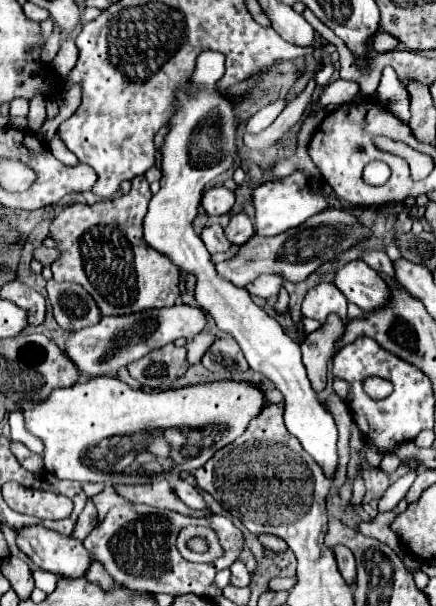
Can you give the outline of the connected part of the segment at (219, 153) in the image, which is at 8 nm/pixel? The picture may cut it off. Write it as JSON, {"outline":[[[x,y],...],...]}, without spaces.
{"outline":[[[202,52],[196,60],[194,78],[190,88],[196,86],[202,92],[188,94],[178,92],[178,112],[170,120],[170,132],[162,146],[162,188],[152,196],[148,214],[144,216],[144,240],[156,252],[168,256],[176,268],[186,274],[194,274],[196,288],[194,298],[198,306],[208,312],[216,326],[234,336],[240,344],[248,364],[252,370],[266,374],[276,388],[284,394],[286,412],[284,422],[290,434],[294,434],[304,450],[324,468],[326,476],[334,474],[336,468],[336,438],[338,430],[334,418],[326,412],[326,408],[318,402],[316,392],[310,386],[306,376],[306,368],[302,364],[302,354],[298,342],[294,342],[282,326],[268,316],[244,288],[238,288],[218,276],[216,264],[210,258],[200,236],[194,232],[194,218],[198,214],[198,206],[202,200],[202,188],[220,176],[222,172],[240,164],[236,150],[236,120],[234,120],[234,104],[228,102],[222,92],[216,88],[218,80],[224,74],[224,56],[220,52]]]}

